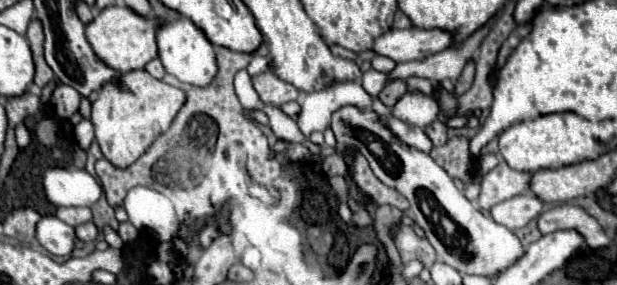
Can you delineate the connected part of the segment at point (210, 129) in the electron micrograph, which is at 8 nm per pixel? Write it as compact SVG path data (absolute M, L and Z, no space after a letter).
M216 47L218 73L214 81L206 87L190 87L186 91L186 103L178 111L172 127L164 135L160 135L156 143L134 165L130 165L128 169L116 169L106 159L100 159L96 163L96 175L112 207L122 205L126 193L132 187L144 185L166 195L174 203L178 215L186 215L186 219L206 219L208 223L208 219L214 219L226 203L226 199L222 197L222 193L226 193L226 185L222 181L224 175L218 163L224 157L222 153L228 149L228 145L238 143L246 153L246 171L250 179L264 187L276 187L284 203L288 205L288 211L294 211L298 201L298 185L280 177L280 163L270 161L266 135L256 123L246 119L242 105L234 93L234 75L236 71L244 69L252 57L252 53L238 53L226 47Z

